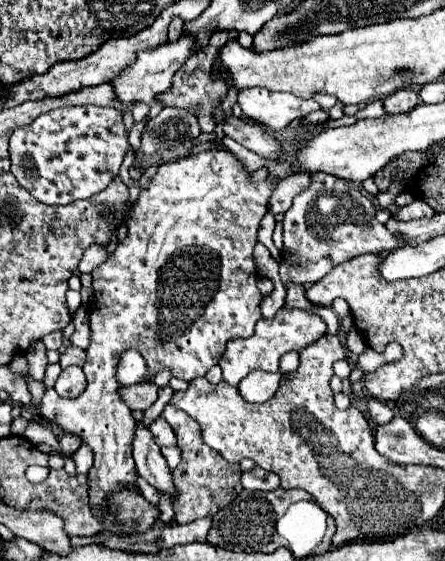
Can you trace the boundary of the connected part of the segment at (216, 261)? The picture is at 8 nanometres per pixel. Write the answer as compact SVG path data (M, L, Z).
M227 149L217 153L201 151L179 161L163 163L151 179L149 189L141 191L127 215L127 237L117 245L109 259L91 273L95 303L93 311L89 311L91 343L83 365L87 389L77 398L65 399L54 388L48 388L41 399L41 415L81 437L81 441L91 447L95 461L87 473L89 505L99 521L121 527L117 515L111 513L109 499L117 491L139 491L131 457L137 421L117 395L119 385L115 381L115 369L119 355L125 349L137 349L153 375L161 369L171 369L175 371L175 377L191 381L219 363L227 341L249 337L253 333L255 323L261 319L261 293L257 289L259 275L253 263L253 247L257 243L259 221L267 213L267 199L273 189L275 185L269 179L251 181L247 165Z

